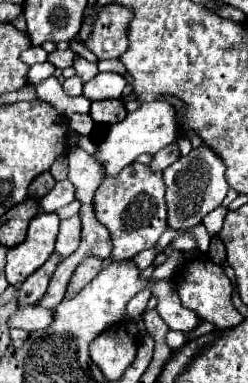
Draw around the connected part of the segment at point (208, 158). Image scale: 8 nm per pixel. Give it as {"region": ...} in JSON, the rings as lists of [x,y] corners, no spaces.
{"region":[[[205,144],[191,150],[185,158],[179,158],[175,164],[163,170],[163,180],[167,186],[167,224],[171,230],[187,230],[201,224],[203,218],[223,202],[229,190],[225,170],[227,168],[221,164],[221,158],[213,154],[213,150],[209,150]]]}

